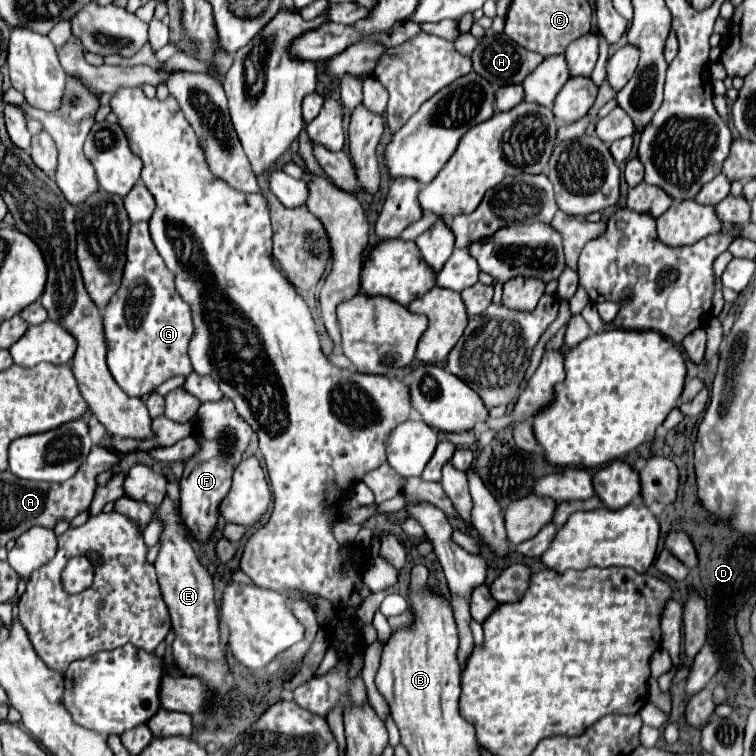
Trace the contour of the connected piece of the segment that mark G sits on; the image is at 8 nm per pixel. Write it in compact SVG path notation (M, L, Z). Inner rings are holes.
M147 222L131 224L127 238L127 262L119 290L111 296L103 312L107 366L129 396L151 394L171 376L191 374L187 356L189 340L195 332L191 306L175 288L175 274L165 266L153 246Z

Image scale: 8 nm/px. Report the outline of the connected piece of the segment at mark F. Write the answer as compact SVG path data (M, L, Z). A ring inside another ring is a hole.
M223 398L213 404L201 404L197 412L197 428L199 428L197 438L201 440L201 450L195 454L195 458L185 462L185 472L181 478L179 512L191 536L197 542L207 544L215 532L219 520L219 504L223 496L227 496L229 492L235 464L243 458L243 452L249 446L253 430L237 414L235 404L229 398Z

